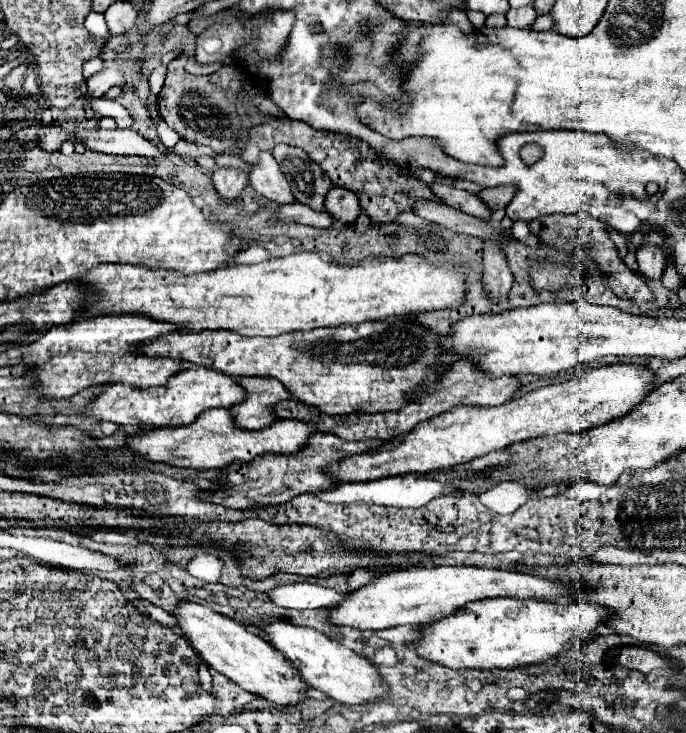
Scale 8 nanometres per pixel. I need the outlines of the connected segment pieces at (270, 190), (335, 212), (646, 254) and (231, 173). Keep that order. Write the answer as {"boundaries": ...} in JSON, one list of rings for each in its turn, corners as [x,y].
{"boundaries":[[[[270,150],[260,152],[256,164],[250,170],[250,184],[258,194],[266,196],[268,200],[274,200],[274,202],[280,202],[280,204],[294,202],[288,180],[280,172],[280,168],[278,168]]],[[[330,188],[324,208],[340,222],[340,224],[352,224],[356,222],[358,214],[360,214],[360,202],[356,200],[356,196],[352,196],[352,192],[348,192],[348,188]]],[[[642,244],[636,250],[636,262],[638,262],[638,272],[646,278],[660,278],[664,268],[666,268],[666,252],[662,246],[652,246],[652,244]]],[[[234,166],[218,168],[218,172],[212,174],[212,182],[214,182],[218,194],[230,202],[232,198],[238,198],[242,188],[248,184],[248,172],[234,168]]]]}

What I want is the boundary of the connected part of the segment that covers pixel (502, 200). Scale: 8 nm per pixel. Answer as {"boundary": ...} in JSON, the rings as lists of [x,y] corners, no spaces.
{"boundary":[[[508,186],[508,188],[484,188],[480,192],[476,192],[476,196],[480,196],[480,200],[484,200],[484,204],[494,212],[498,208],[506,208],[508,202],[512,200],[514,196],[514,188]]]}

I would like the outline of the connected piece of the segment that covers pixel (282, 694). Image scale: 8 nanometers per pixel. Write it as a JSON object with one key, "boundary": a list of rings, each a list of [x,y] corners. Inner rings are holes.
{"boundary":[[[182,600],[174,606],[174,618],[178,628],[182,630],[184,638],[190,642],[190,646],[196,650],[196,654],[216,672],[228,676],[234,680],[240,688],[254,692],[258,696],[264,696],[266,700],[286,706],[286,704],[296,704],[306,698],[306,686],[298,672],[288,664],[288,660],[274,650],[266,640],[262,640],[258,634],[252,634],[246,630],[246,626],[238,624],[236,620],[216,614],[214,610]]]}

